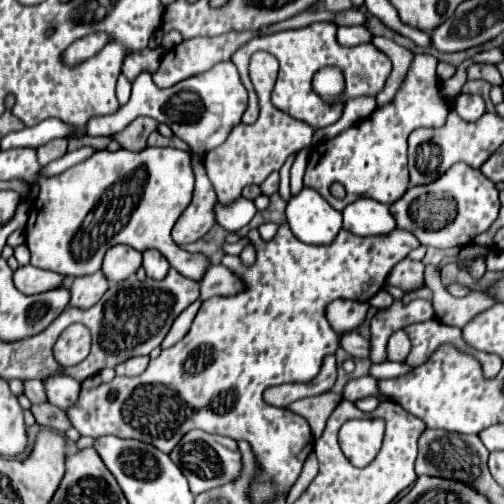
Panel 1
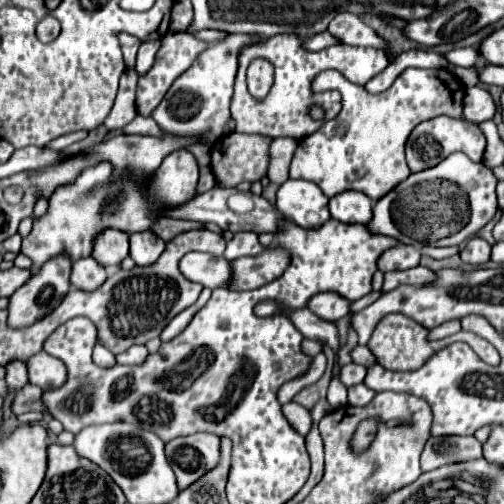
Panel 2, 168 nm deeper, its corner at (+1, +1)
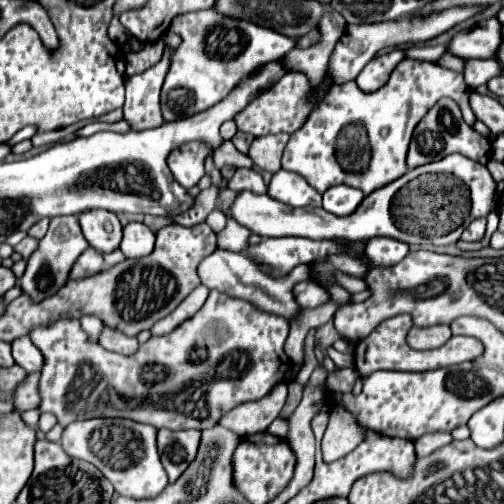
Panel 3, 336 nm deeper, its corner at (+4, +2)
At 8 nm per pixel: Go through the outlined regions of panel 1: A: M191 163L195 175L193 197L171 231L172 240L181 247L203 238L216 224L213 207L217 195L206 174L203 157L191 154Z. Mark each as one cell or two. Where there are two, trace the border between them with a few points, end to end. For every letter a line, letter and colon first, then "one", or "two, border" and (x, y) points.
A: one

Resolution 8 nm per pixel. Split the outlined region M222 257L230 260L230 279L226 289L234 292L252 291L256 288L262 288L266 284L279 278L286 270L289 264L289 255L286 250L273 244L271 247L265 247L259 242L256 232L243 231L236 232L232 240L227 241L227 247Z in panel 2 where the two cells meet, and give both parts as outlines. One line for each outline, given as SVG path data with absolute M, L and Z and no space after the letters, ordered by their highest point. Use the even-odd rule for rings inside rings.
M236 232L232 240L227 241L227 247L222 257L228 260L259 256L266 250L266 247L259 242L256 232Z
M273 244L259 256L230 260L230 279L226 289L234 292L252 291L279 278L289 264L286 250Z

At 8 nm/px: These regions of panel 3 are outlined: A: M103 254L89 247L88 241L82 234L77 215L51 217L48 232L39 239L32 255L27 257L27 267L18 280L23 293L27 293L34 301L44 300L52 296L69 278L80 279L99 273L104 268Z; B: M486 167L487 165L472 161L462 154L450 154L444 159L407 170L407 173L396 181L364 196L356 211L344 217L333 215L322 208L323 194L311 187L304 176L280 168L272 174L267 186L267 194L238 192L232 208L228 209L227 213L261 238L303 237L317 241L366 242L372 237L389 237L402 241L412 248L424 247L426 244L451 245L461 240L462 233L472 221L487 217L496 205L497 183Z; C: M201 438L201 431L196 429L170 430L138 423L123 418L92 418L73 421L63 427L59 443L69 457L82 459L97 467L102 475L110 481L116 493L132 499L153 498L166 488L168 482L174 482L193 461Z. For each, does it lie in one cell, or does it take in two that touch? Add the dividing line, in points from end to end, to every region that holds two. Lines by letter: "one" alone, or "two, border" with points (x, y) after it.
A: two, border (88, 247), (75, 259), (69, 270), (69, 277)
B: two, border (266, 194), (275, 200), (295, 207), (321, 206)
C: two, border (157, 430), (155, 437), (156, 450), (169, 481)

